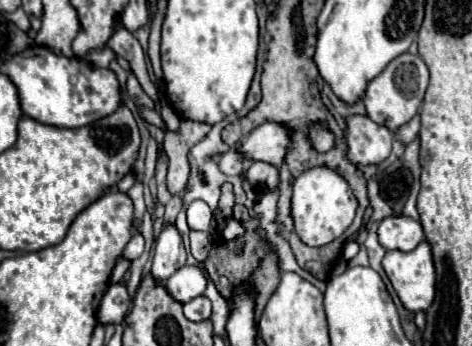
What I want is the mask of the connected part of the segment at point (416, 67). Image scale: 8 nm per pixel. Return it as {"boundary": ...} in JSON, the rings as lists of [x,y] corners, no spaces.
{"boundary":[[[409,52],[397,56],[393,62],[389,62],[389,66],[377,78],[369,82],[365,98],[363,98],[367,116],[375,124],[381,124],[389,128],[391,132],[397,132],[403,124],[407,124],[417,114],[427,84],[429,84],[429,72],[421,56],[409,54]]]}

